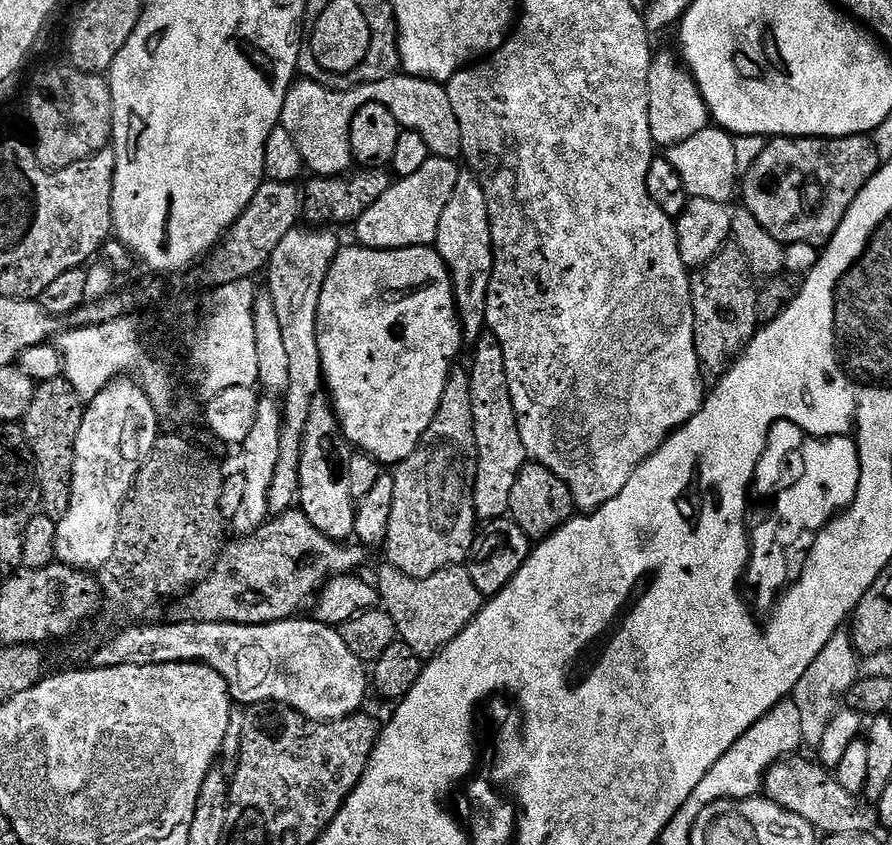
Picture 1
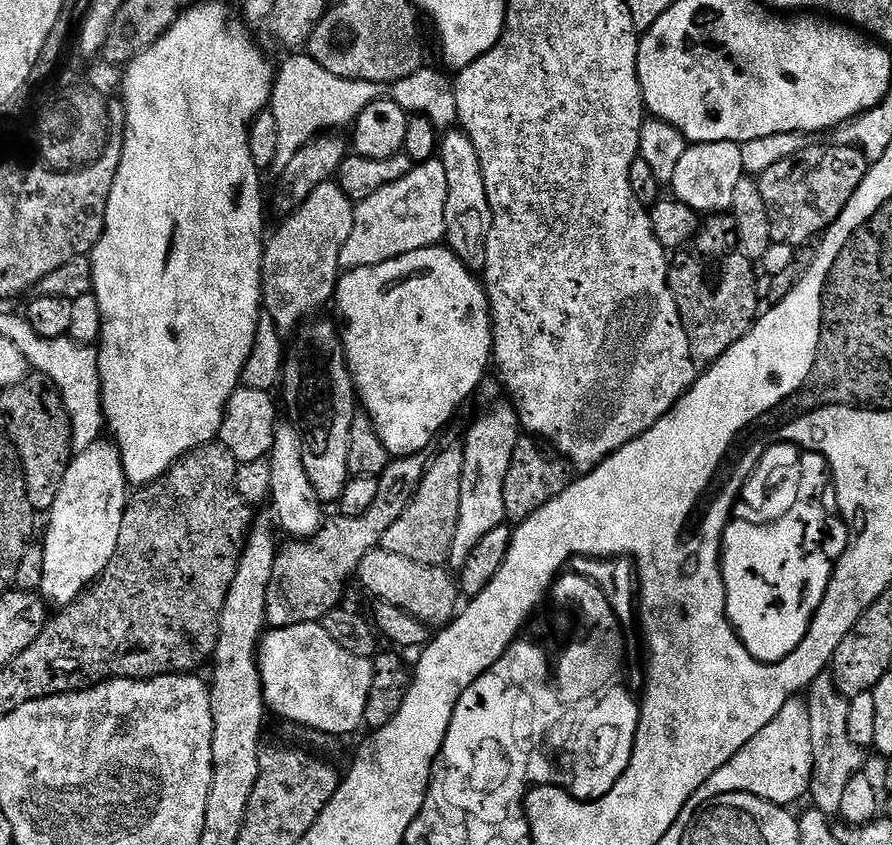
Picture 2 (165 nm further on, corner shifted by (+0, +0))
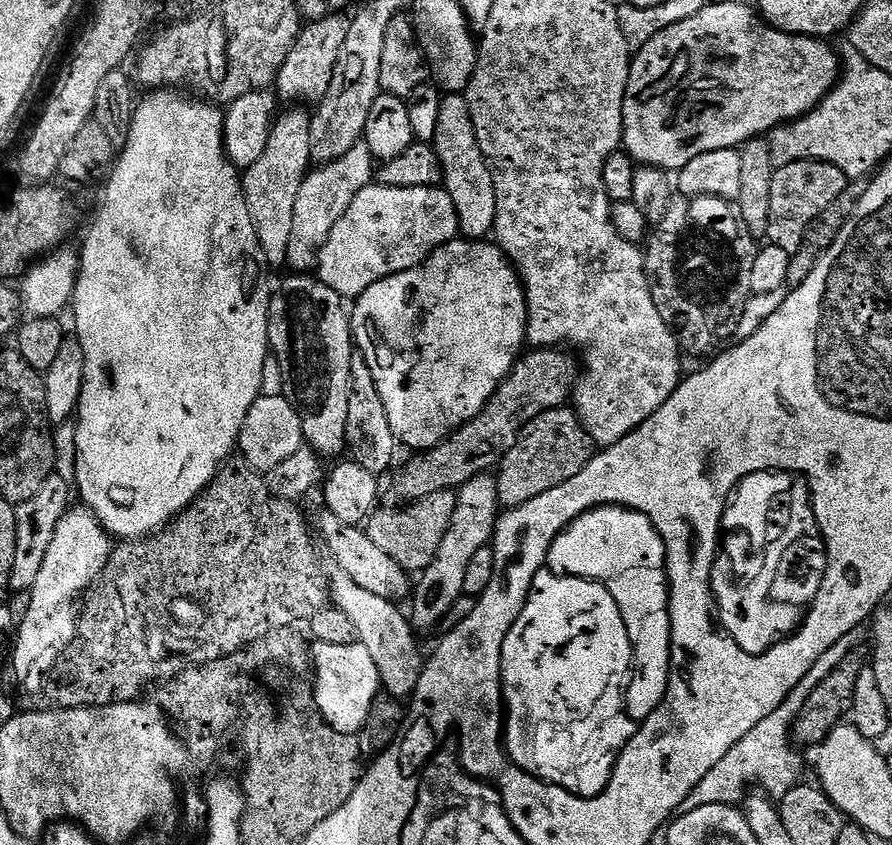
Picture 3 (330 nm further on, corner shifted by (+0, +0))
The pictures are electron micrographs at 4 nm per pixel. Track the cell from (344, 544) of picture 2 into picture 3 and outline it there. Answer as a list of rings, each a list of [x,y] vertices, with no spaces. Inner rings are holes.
[[[560,348],[525,351],[477,416],[470,418],[470,422],[441,444],[417,451],[413,460],[401,463],[391,473],[392,496],[396,499],[393,501],[400,506],[415,504],[422,498],[430,498],[430,494],[458,490],[470,482],[470,478],[491,473],[504,461],[504,455],[531,420],[538,418],[538,414],[546,414],[546,410],[562,408],[569,403],[578,379],[578,360],[571,354]]]

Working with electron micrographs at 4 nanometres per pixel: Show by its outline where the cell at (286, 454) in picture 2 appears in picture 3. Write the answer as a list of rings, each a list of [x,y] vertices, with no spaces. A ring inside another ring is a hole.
[[[339,570],[333,573],[330,576],[331,603],[338,610],[350,614],[354,627],[358,629],[358,642],[370,650],[370,658],[374,658],[374,666],[378,666],[383,691],[392,697],[411,697],[412,691],[418,686],[418,678],[422,678],[426,656],[420,653],[417,633],[409,617],[405,613],[403,616],[393,601],[378,598],[378,594],[370,594],[370,590],[362,590],[362,586],[358,586],[350,574]]]

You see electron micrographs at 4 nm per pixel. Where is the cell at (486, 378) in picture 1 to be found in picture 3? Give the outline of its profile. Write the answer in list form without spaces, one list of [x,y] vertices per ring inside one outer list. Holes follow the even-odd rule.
[[[495,475],[475,476],[458,489],[450,530],[446,530],[446,538],[442,538],[442,546],[438,546],[438,554],[434,554],[434,562],[430,562],[430,566],[419,573],[410,596],[410,623],[413,629],[432,628],[435,624],[443,625],[447,621],[450,606],[454,606],[454,602],[458,602],[458,598],[464,595],[462,582],[466,579],[466,569],[478,550],[493,543],[501,515],[502,505],[498,498]]]

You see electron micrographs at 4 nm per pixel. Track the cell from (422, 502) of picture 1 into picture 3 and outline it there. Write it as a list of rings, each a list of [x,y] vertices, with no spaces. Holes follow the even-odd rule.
[[[456,492],[430,494],[430,498],[422,498],[415,504],[391,507],[381,507],[368,517],[366,531],[370,542],[390,554],[390,558],[394,558],[394,562],[398,562],[405,572],[419,574],[426,566],[430,566],[430,562],[434,562],[438,546],[442,546],[442,538],[446,538],[446,530],[450,530],[456,509]]]

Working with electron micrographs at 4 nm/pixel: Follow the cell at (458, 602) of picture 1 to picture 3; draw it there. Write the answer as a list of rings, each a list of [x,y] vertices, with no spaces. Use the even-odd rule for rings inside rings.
[[[320,510],[316,516],[316,528],[315,531],[318,536],[318,531],[320,531],[320,536],[324,539],[324,544],[328,547],[333,562],[336,563],[335,567],[341,572],[350,574],[350,578],[354,578],[354,582],[358,582],[362,590],[370,590],[370,594],[378,594],[378,598],[386,598],[393,602],[409,599],[414,588],[409,573],[405,572],[402,566],[398,566],[398,562],[394,562],[390,554],[374,546],[374,542],[370,542],[368,533],[363,527],[340,524],[338,518],[334,518],[334,514]]]

